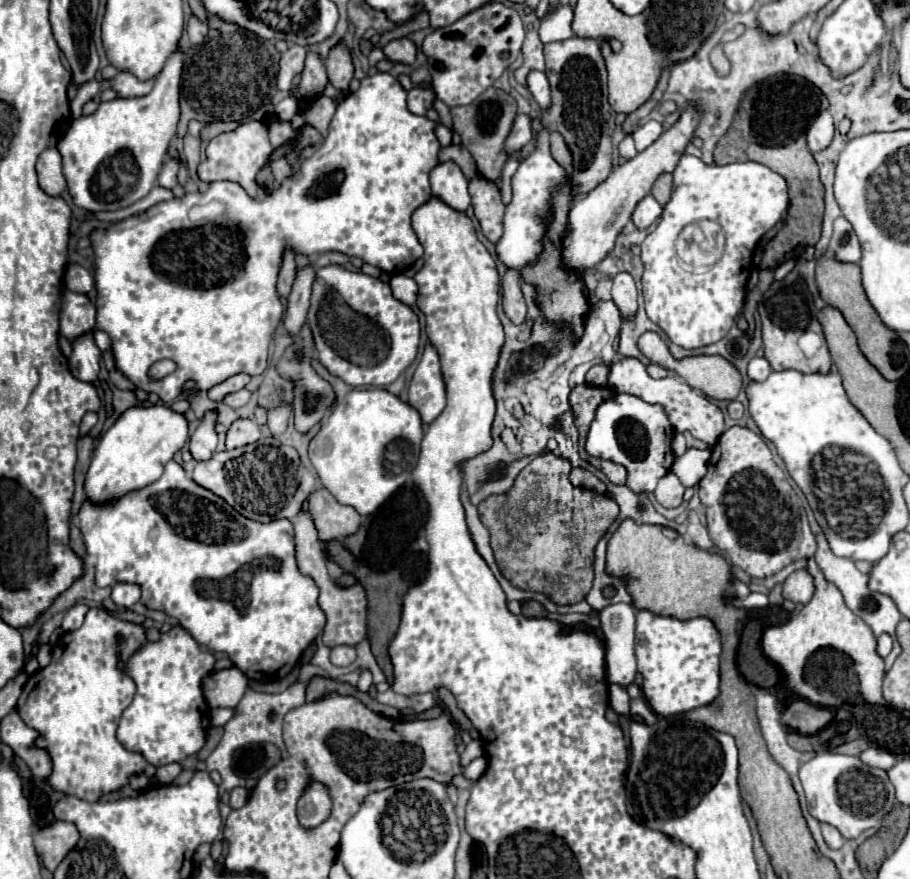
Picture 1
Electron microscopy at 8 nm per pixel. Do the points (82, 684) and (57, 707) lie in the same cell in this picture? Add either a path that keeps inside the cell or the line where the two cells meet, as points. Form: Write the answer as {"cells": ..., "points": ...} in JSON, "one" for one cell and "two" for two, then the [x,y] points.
{"cells":"one","points":[[59,707]]}

